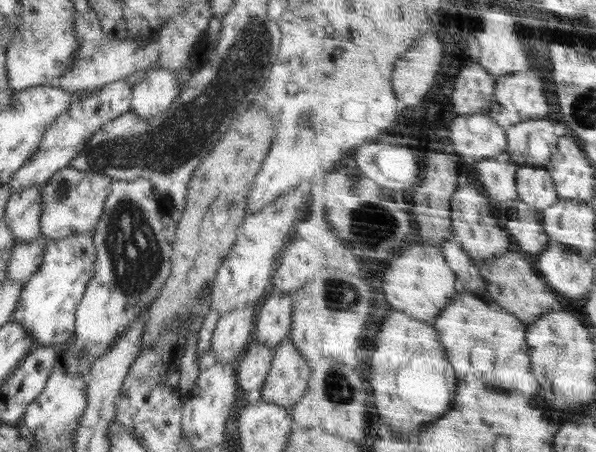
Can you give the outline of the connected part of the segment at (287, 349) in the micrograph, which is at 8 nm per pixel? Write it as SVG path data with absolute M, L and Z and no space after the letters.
M289 339L273 349L271 368L260 390L262 400L290 411L307 390L310 366Z

